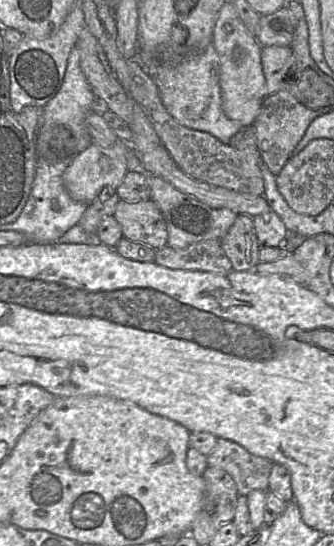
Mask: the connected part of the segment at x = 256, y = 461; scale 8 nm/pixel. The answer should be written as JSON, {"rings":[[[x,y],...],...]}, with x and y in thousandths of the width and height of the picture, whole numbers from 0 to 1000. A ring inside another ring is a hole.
{"rings":[[[650,802],[641,821],[620,833],[620,852],[629,855],[662,857],[686,868],[704,883],[713,908],[740,908],[740,905],[757,897],[805,897],[805,870],[817,846],[746,830],[698,808]]]}

